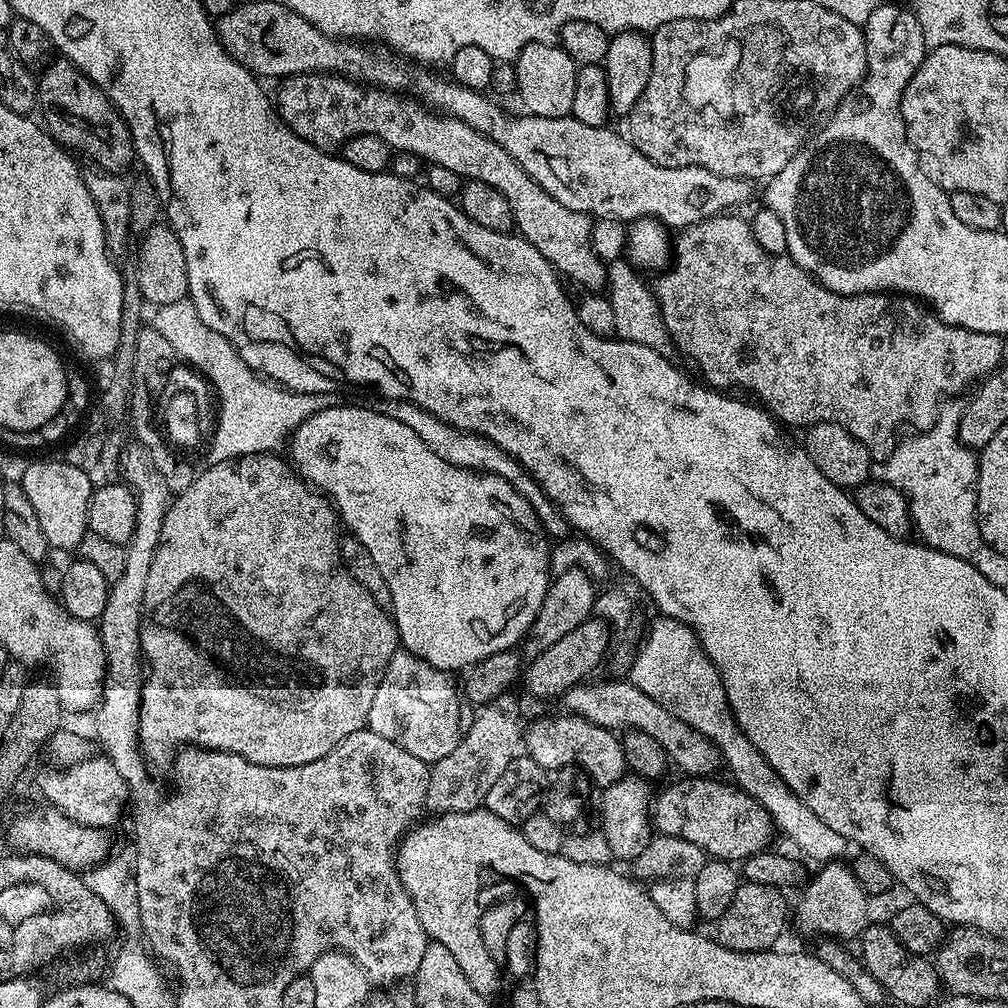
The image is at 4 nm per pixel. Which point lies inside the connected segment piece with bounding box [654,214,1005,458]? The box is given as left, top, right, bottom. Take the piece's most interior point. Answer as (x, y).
(868, 363)

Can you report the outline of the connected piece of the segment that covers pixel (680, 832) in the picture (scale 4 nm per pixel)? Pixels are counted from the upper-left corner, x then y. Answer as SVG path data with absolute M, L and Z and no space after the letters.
M680 778L677 784L655 793L650 804L650 823L661 836L686 838L709 857L743 862L765 851L774 836L770 814L735 783L723 784L720 778Z

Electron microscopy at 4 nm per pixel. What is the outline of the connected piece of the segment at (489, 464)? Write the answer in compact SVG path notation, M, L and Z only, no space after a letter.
M384 400L382 410L387 416L394 418L394 422L402 422L405 426L410 426L410 430L414 430L414 434L418 434L418 438L422 438L422 442L426 442L426 446L430 450L434 450L434 454L438 454L446 462L450 462L450 466L468 468L471 472L488 472L492 476L510 482L510 486L514 486L514 490L518 490L518 494L522 494L522 498L526 498L526 502L530 502L534 514L540 520L540 527L544 529L544 534L549 541L559 542L569 539L570 529L567 518L556 510L556 507L552 505L552 499L540 489L535 478L513 456L508 456L484 437L458 430L405 400Z

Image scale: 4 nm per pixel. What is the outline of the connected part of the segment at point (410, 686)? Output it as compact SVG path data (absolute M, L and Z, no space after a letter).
M398 650L384 671L378 694L370 706L366 727L374 734L382 734L394 746L402 746L414 758L422 758L429 766L436 764L460 743L462 733L458 726L459 702L462 697L451 675L430 666L413 652Z

